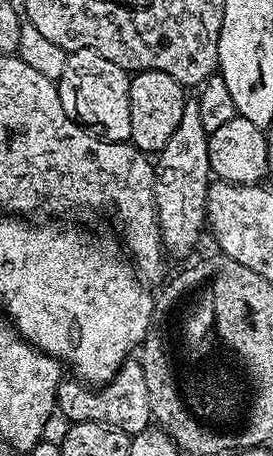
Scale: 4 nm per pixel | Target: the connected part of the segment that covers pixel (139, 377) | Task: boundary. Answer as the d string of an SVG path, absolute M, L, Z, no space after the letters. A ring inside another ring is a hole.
M133 356L126 358L119 372L100 388L94 388L73 376L66 377L57 385L55 410L58 415L62 414L66 418L66 423L107 424L127 432L130 436L143 432L154 421L148 400L146 377L140 361Z

